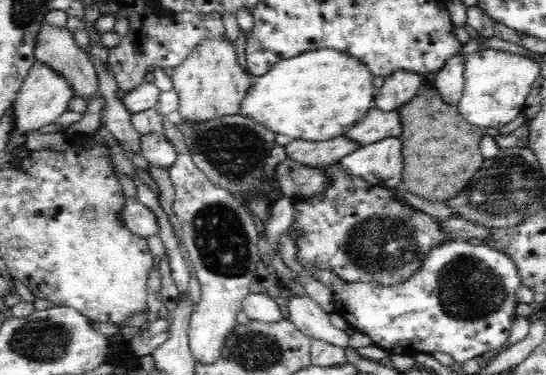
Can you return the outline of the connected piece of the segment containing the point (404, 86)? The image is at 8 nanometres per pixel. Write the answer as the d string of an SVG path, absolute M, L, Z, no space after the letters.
M395 70L385 77L384 84L377 89L374 106L384 112L393 111L407 104L407 100L411 100L427 81L417 72Z

